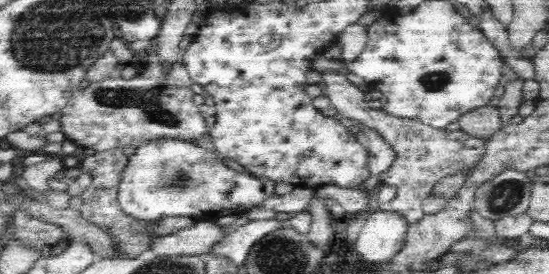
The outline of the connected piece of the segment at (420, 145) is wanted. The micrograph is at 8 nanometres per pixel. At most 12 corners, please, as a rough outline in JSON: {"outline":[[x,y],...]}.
{"outline":[[334,70],[320,74],[337,113],[378,133],[394,151],[378,211],[409,230],[434,185],[470,175],[485,139],[370,108]]}

